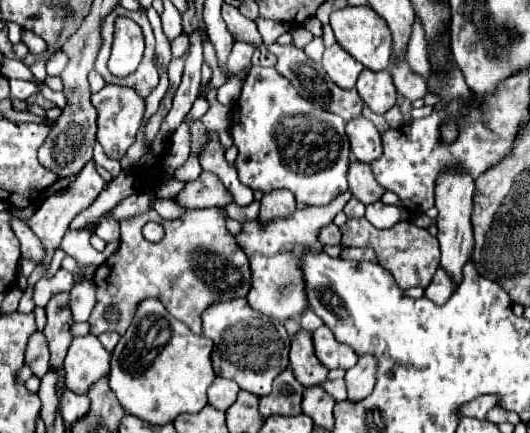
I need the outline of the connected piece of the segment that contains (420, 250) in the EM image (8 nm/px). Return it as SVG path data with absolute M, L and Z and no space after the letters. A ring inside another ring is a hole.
M365 217L347 219L347 223L341 227L341 233L343 233L341 245L345 247L371 247L377 255L377 263L393 275L393 279L397 281L401 289L409 289L409 287L425 289L431 283L435 269L439 265L441 251L439 251L437 239L429 235L427 229L421 229L409 221L397 223L391 229L377 229Z

